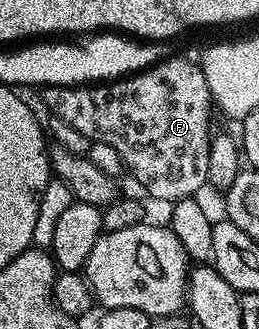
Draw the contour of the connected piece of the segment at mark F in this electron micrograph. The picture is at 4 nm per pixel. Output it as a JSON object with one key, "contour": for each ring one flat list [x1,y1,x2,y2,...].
{"contour":[[170,56,157,65,130,74,128,77,118,78,117,81,104,81,100,84,78,86,46,86,40,91,40,94,42,100,45,101,46,108,50,110,48,113,52,117,62,118,67,124,71,124,71,128,75,128,75,132,83,132,83,136,89,139,90,143,111,144,111,148,115,148,115,152,119,152,124,169,133,173,134,180,151,197,158,198,159,201,166,202,166,204,172,204,178,202,180,198,192,198,200,195,200,190,206,189,209,180,209,143,211,141,209,121,213,118,213,112,215,113,215,103,212,93,209,91,207,80,204,78,204,73,196,61,188,62,185,58]]}

